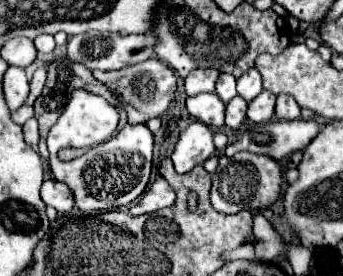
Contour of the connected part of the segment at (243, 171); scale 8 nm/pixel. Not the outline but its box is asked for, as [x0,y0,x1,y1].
[211,153,283,213]

